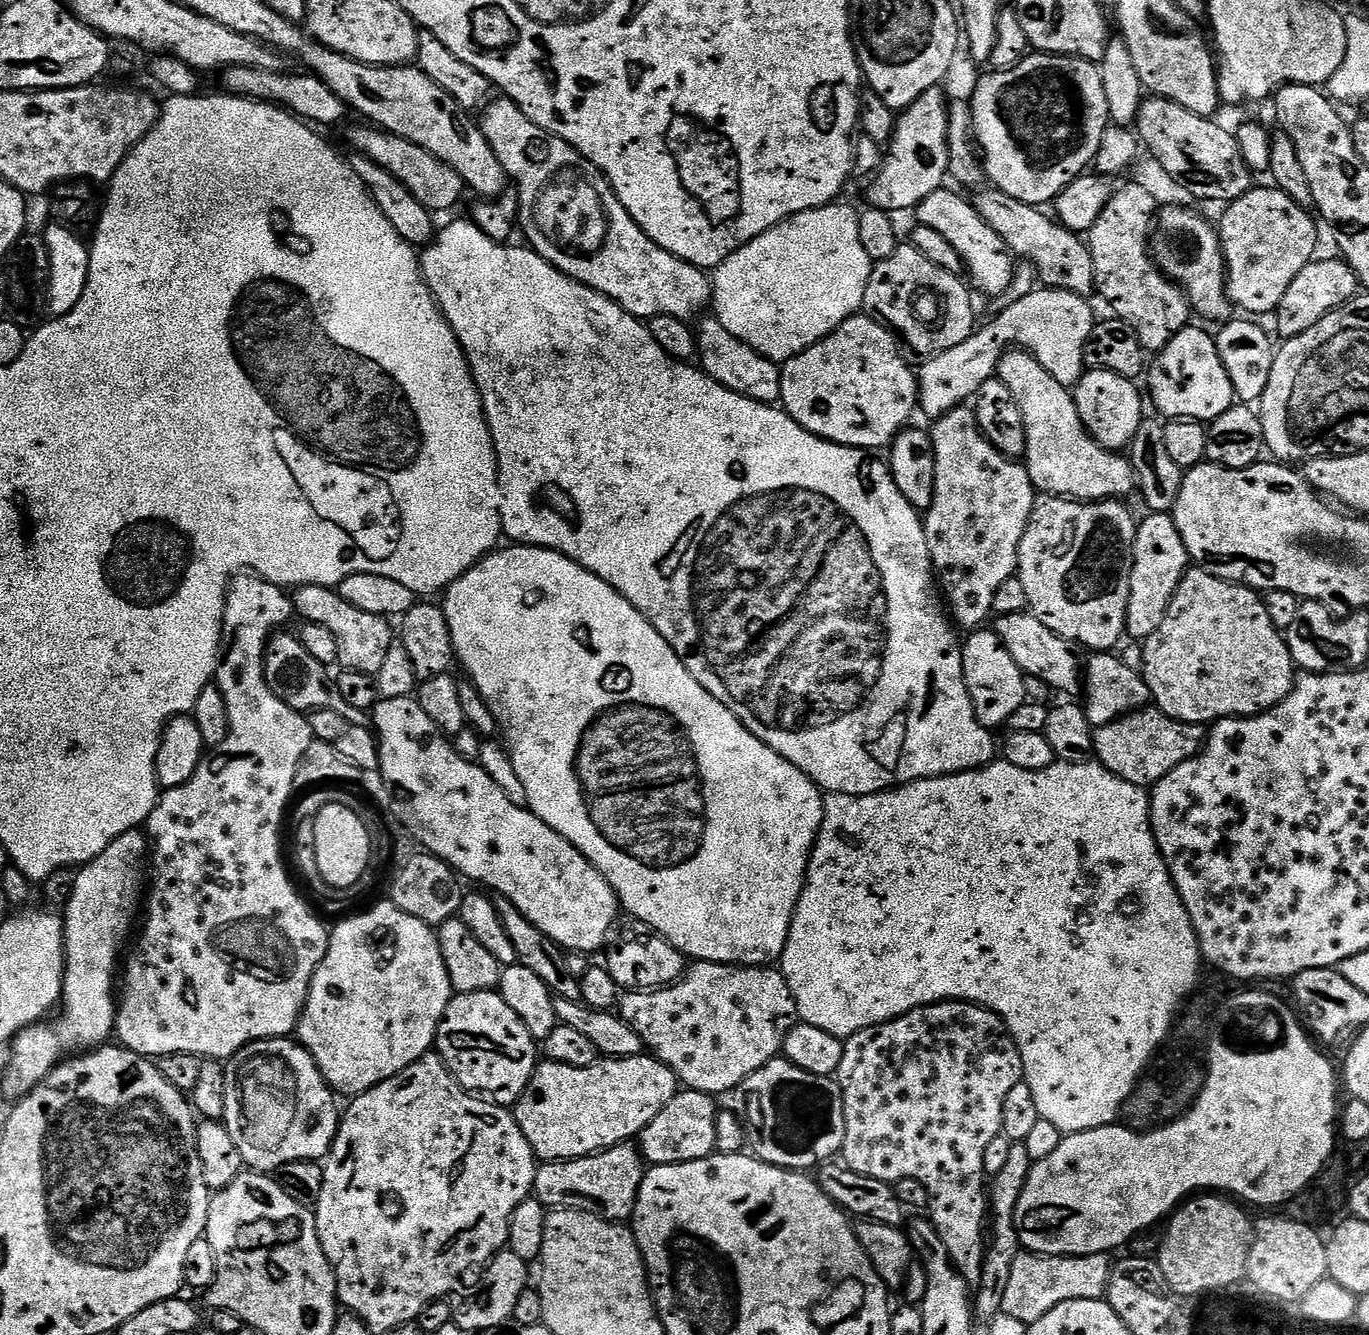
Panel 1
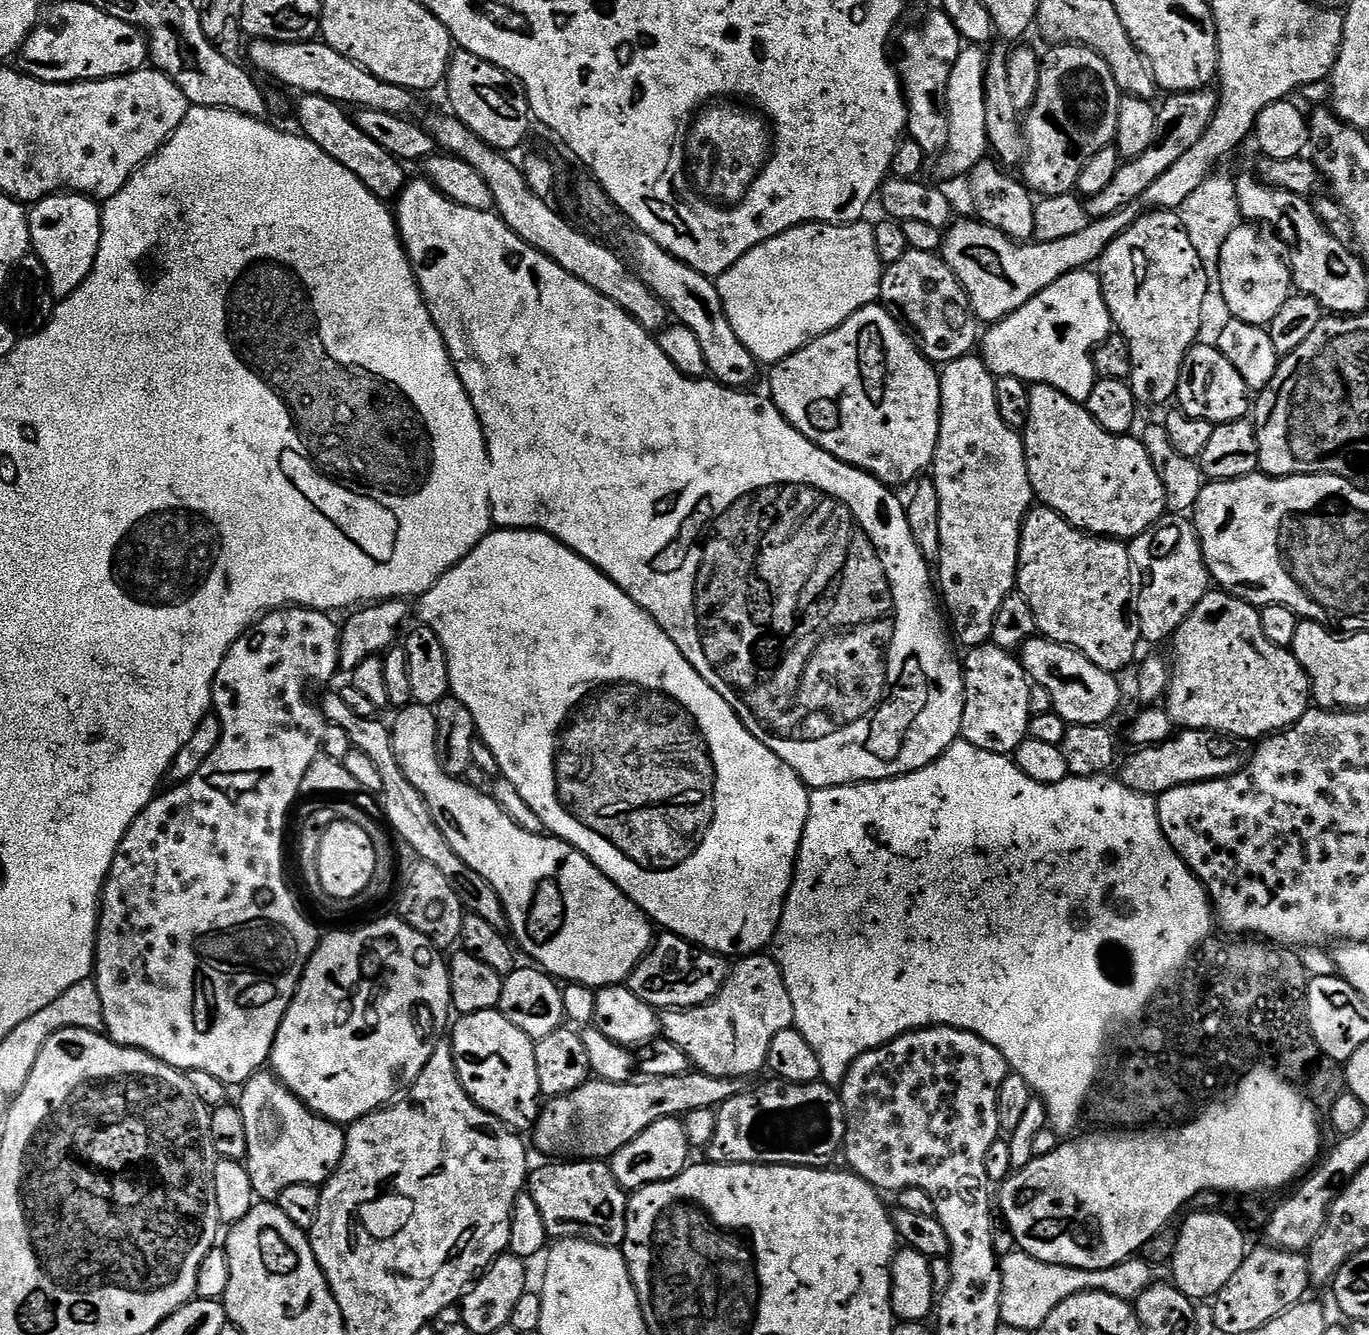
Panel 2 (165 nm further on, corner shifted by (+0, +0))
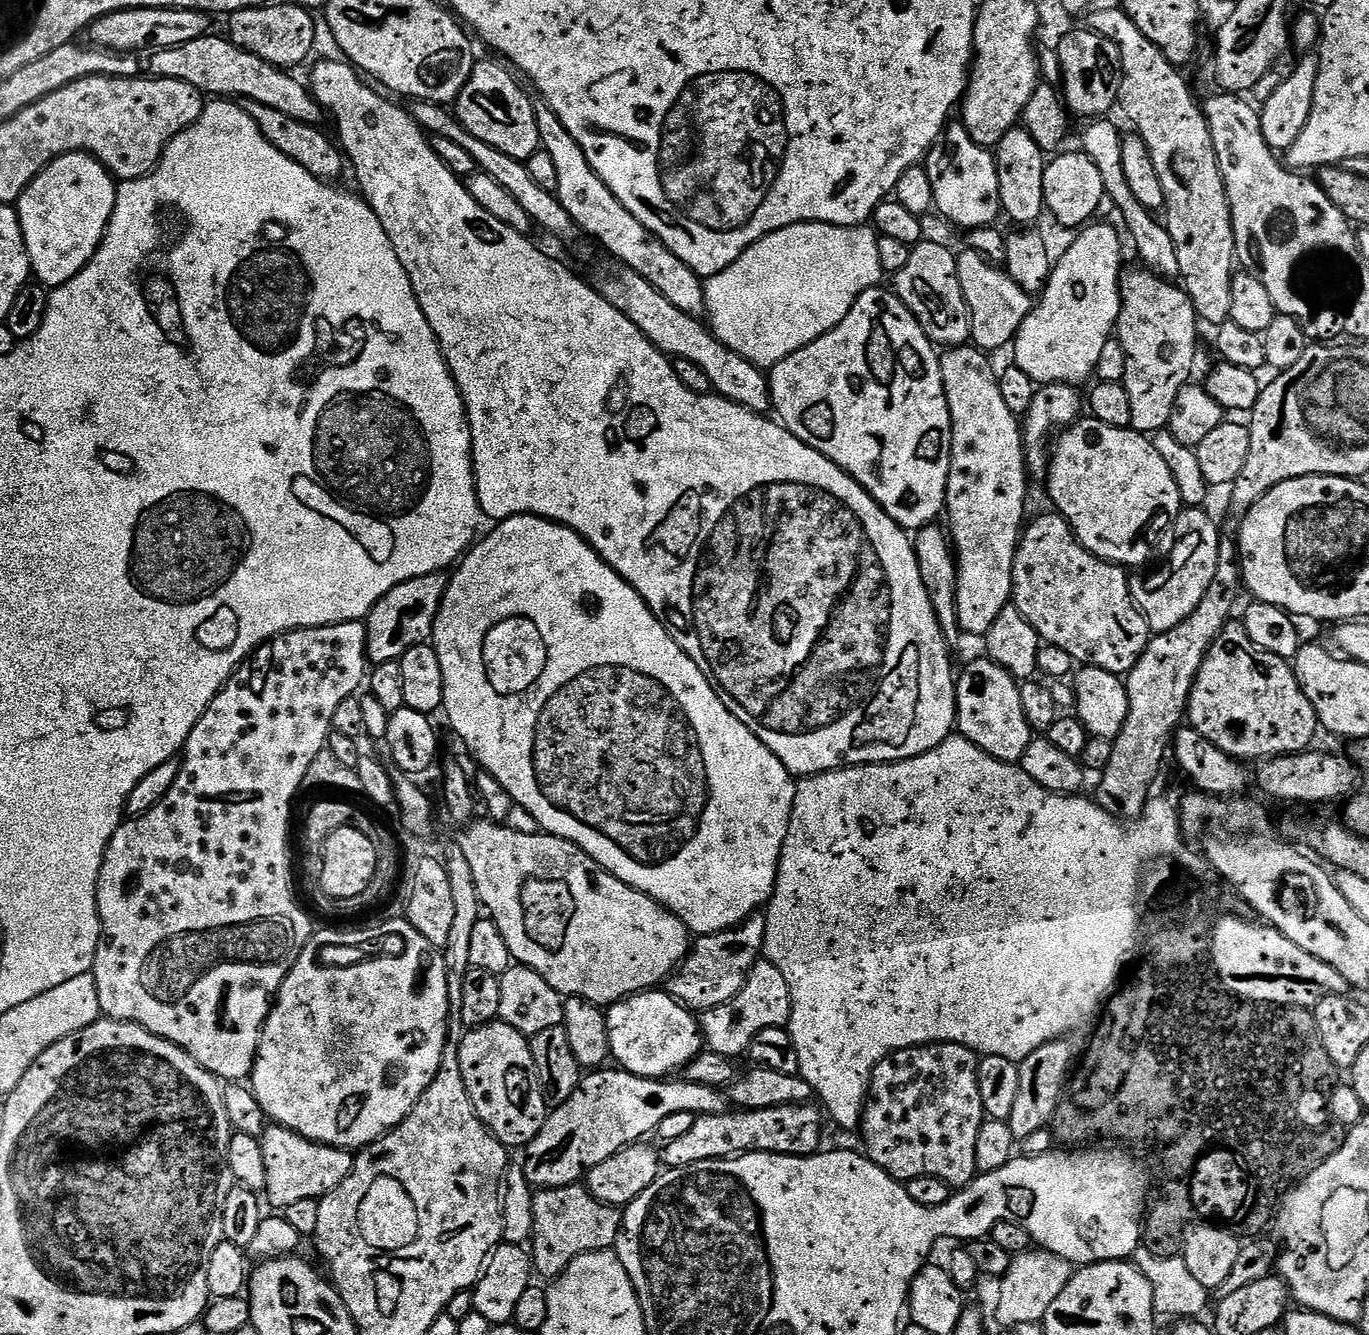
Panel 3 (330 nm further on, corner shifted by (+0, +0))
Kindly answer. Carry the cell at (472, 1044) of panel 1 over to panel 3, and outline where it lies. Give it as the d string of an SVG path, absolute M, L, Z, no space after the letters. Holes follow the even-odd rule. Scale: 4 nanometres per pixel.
M493 1022L464 1033L460 1069L478 1118L509 1150L531 1144L548 1121L550 1111L534 1066L529 1037L503 1022Z

